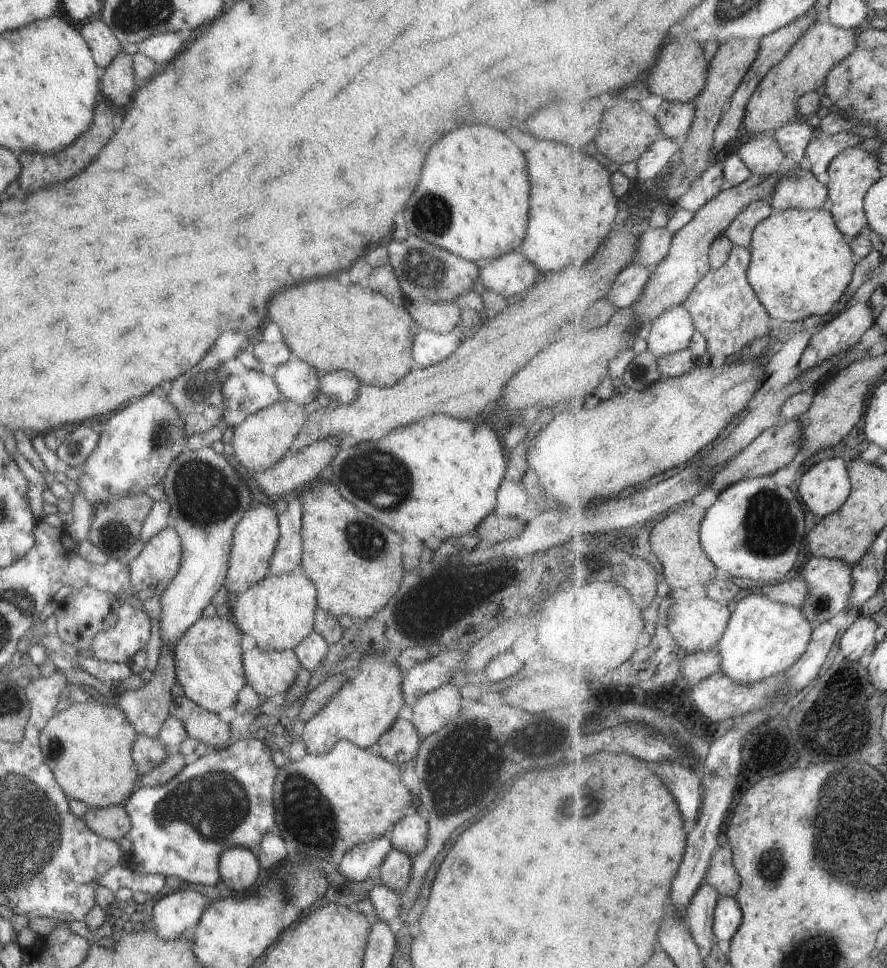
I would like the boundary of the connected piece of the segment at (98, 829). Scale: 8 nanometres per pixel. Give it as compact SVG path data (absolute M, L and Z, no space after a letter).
M122 804L102 808L89 807L83 818L85 826L98 836L117 842L129 830L129 816Z

